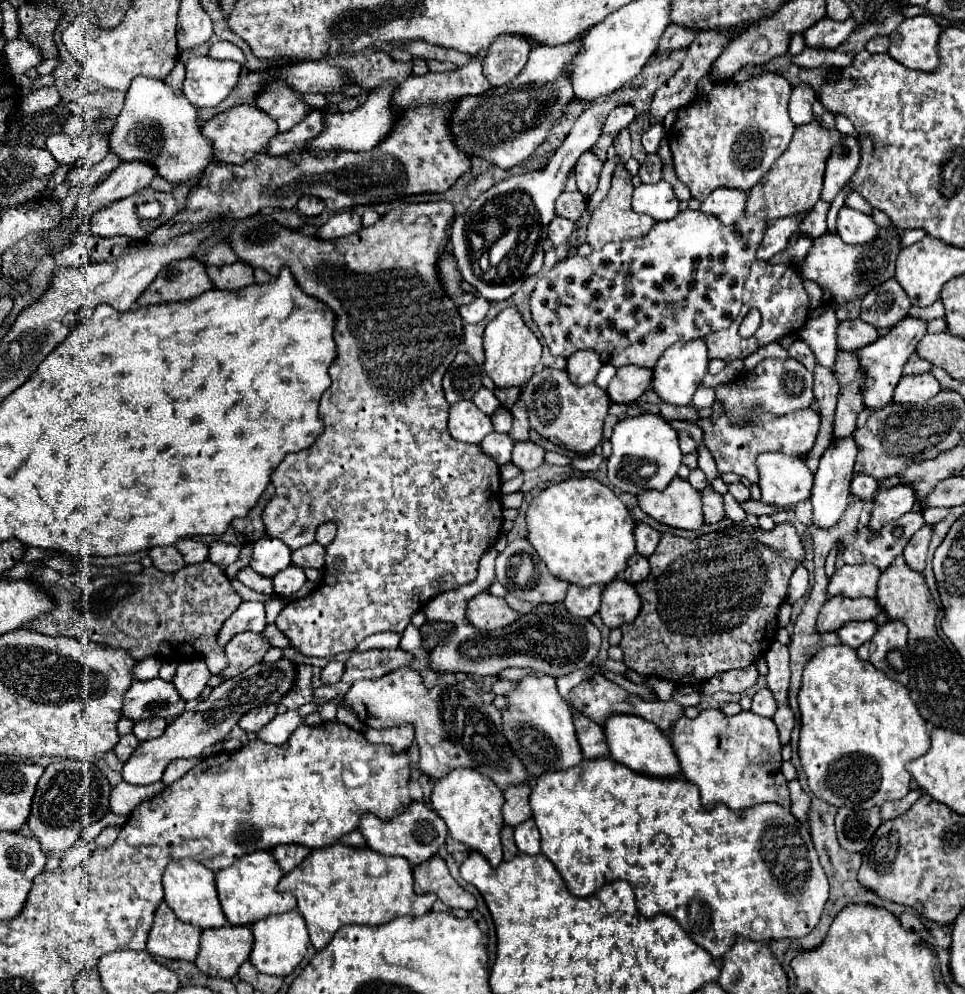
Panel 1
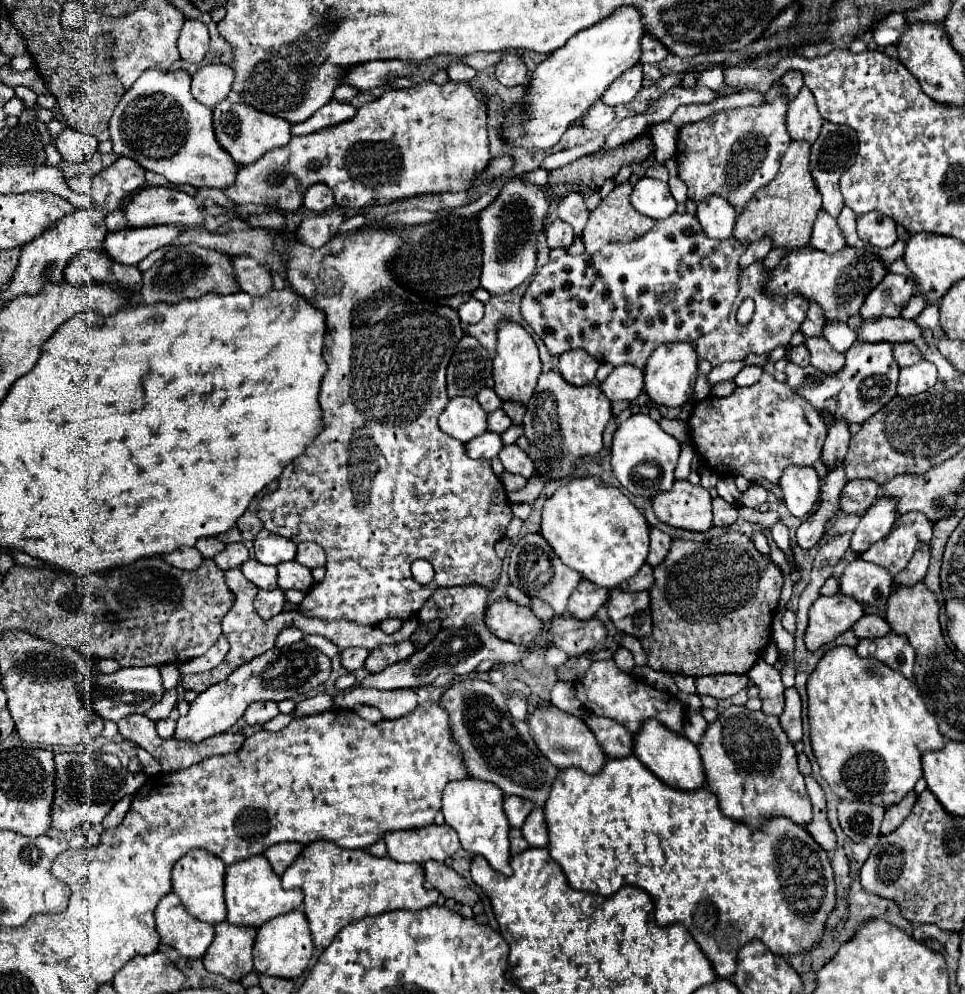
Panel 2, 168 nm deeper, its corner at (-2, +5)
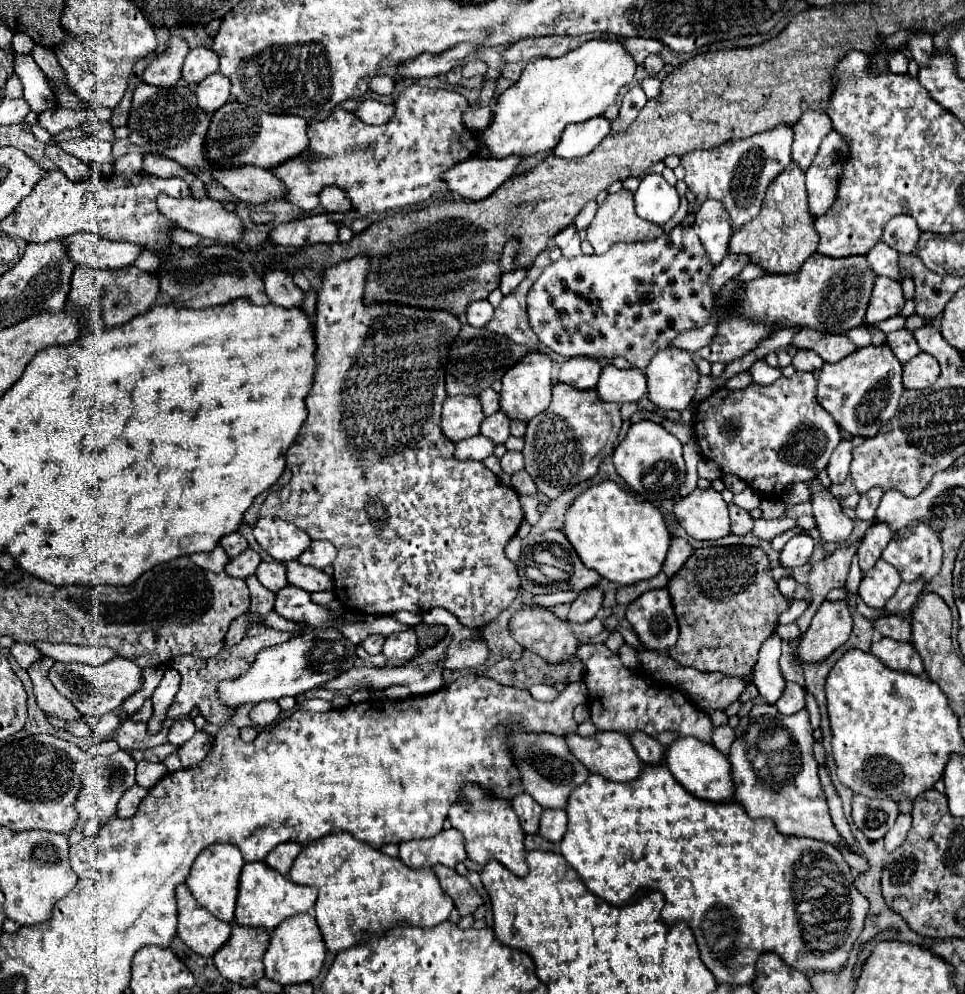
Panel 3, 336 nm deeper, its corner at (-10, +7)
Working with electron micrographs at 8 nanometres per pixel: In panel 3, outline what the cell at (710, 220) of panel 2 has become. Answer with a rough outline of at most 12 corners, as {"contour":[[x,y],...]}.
{"contour":[[706,199],[692,227],[718,265],[732,237],[724,205]]}

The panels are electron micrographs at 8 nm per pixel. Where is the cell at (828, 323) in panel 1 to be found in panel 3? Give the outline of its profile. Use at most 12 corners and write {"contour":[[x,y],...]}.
{"contour":[[866,327],[848,331],[848,337],[858,347],[870,345],[870,331]]}

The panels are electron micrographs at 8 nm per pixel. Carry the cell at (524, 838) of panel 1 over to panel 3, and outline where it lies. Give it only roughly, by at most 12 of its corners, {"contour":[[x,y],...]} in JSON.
{"contour":[[544,809],[540,835],[558,843],[566,833],[564,809]]}

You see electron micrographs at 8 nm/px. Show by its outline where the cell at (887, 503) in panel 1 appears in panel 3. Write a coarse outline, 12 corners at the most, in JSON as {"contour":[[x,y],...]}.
{"contour":[[874,523],[858,547],[862,573],[870,571],[894,537]]}

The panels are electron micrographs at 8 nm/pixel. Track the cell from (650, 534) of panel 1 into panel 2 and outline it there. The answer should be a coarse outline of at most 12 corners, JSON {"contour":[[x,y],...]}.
{"contour":[[650,529],[648,563],[656,567],[670,547],[670,537]]}

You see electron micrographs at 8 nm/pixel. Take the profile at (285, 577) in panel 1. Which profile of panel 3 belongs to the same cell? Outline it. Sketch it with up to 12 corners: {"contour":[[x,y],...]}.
{"contour":[[298,561],[286,563],[288,583],[308,593],[334,587],[332,577]]}

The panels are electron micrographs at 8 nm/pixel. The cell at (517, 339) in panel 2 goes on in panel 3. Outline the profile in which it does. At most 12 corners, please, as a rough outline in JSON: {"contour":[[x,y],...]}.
{"contour":[[522,357],[502,377],[500,411],[528,423],[552,397],[552,359]]}

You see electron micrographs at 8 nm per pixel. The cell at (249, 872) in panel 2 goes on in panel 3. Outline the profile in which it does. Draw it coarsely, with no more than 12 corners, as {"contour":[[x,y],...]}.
{"contour":[[246,863],[234,921],[272,931],[312,911],[318,891]]}

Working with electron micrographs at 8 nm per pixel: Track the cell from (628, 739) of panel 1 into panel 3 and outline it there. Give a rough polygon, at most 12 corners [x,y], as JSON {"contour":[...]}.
{"contour":[[712,743],[668,745],[664,765],[692,795],[732,801],[732,767]]}

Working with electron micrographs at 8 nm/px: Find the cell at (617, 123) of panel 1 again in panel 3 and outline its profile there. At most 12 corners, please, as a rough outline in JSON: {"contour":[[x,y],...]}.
{"contour":[[604,117],[564,129],[554,155],[584,157],[610,133]]}

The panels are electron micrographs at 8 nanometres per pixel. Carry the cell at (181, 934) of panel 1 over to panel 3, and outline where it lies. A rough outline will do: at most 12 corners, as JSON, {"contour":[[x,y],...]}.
{"contour":[[182,883],[178,937],[198,955],[212,957],[232,925],[212,917]]}

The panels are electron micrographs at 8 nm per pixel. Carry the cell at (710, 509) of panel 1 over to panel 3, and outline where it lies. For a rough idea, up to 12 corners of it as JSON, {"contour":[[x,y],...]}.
{"contour":[[734,503],[728,505],[732,533],[746,535],[754,529],[750,513]]}

